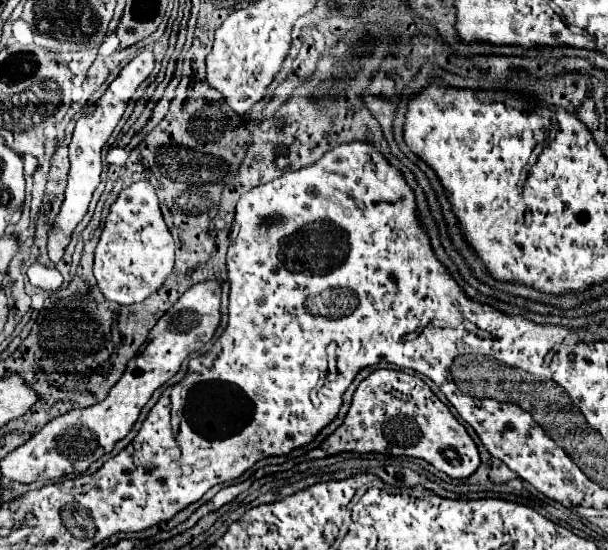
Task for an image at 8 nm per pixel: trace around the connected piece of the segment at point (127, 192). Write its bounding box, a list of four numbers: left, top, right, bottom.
[94,181,174,305]

